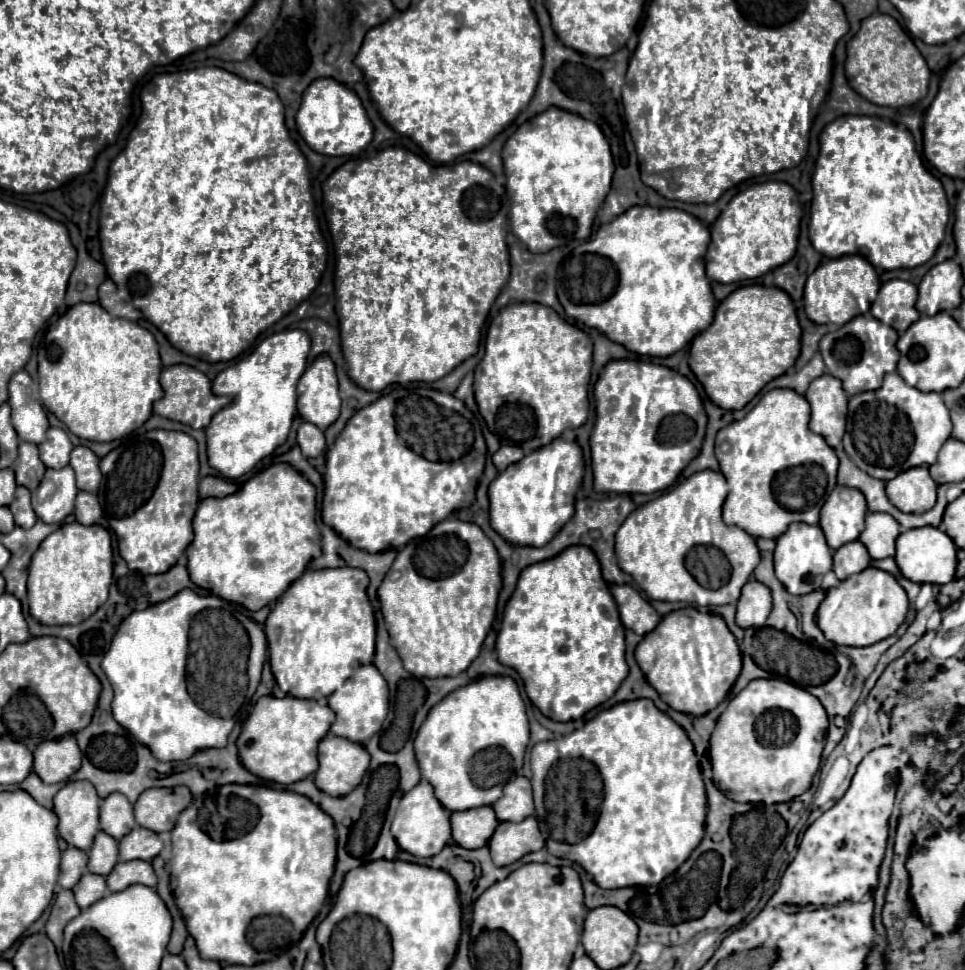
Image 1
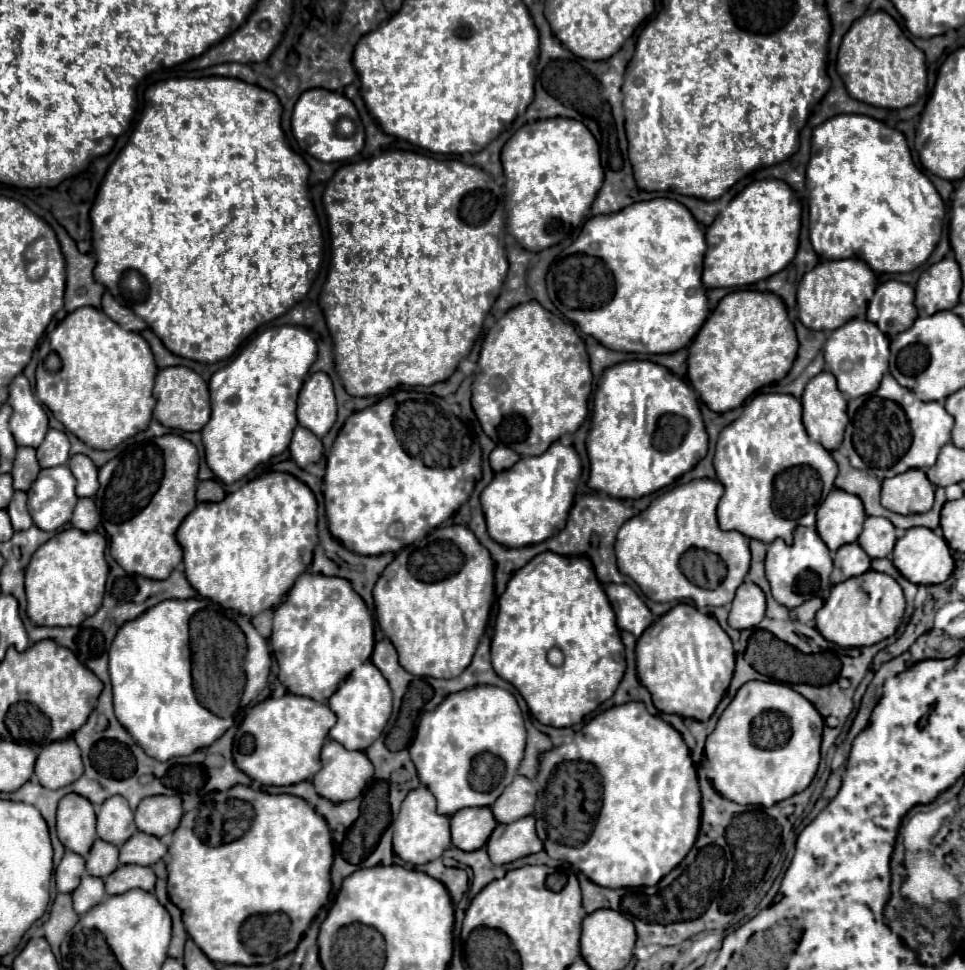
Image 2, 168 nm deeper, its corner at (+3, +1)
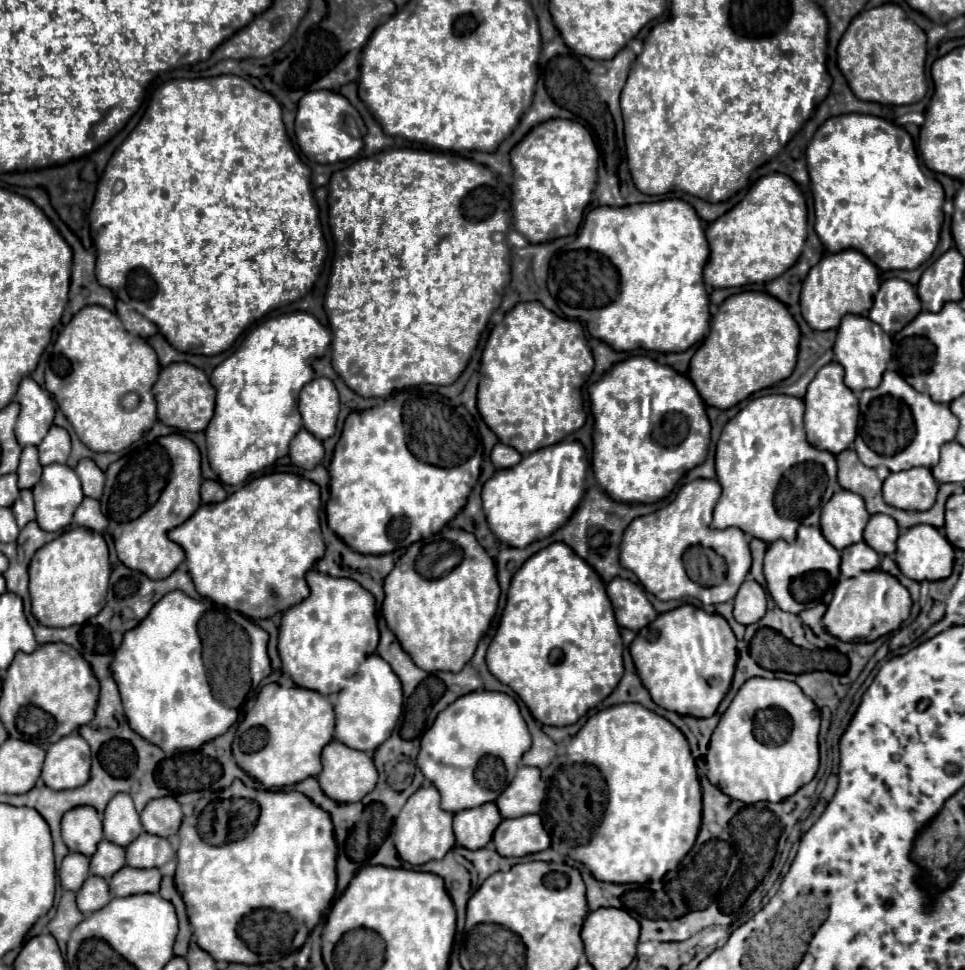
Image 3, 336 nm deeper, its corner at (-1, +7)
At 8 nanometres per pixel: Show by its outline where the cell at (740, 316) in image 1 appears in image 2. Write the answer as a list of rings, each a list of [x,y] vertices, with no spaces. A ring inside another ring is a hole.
[[[755,290],[731,292],[717,304],[689,346],[689,382],[709,410],[729,412],[759,388],[785,378],[797,356],[797,346],[795,328],[779,296]]]

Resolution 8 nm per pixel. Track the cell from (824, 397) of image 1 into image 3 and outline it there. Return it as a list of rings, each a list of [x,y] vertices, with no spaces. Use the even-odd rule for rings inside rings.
[[[831,362],[823,366],[813,382],[807,388],[805,394],[805,432],[807,440],[819,448],[827,450],[831,454],[839,454],[849,448],[849,444],[855,440],[857,434],[857,418],[859,418],[859,402],[855,394],[845,386],[843,382],[843,368],[837,362]]]

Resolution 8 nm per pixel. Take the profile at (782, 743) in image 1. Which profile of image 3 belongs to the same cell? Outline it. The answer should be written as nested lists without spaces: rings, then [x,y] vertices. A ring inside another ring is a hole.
[[[749,678],[711,736],[707,778],[733,800],[749,805],[777,803],[793,796],[817,774],[819,720],[819,708],[795,682]]]

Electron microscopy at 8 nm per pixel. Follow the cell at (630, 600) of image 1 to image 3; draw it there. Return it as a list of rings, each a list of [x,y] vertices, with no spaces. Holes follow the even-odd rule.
[[[623,578],[611,580],[607,584],[607,594],[613,602],[615,618],[623,628],[639,632],[651,620],[657,618],[657,612],[653,610],[651,602],[645,596],[645,590],[631,580]]]

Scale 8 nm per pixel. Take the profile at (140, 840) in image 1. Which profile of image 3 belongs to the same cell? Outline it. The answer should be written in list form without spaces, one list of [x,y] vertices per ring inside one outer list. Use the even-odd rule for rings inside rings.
[[[139,834],[127,848],[127,866],[133,868],[159,868],[169,862],[175,852],[167,838],[153,834]]]

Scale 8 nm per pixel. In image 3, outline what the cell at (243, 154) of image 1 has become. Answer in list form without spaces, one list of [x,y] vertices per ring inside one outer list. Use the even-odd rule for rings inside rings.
[[[235,74],[195,80],[169,80],[153,92],[141,122],[117,148],[105,168],[89,212],[91,238],[97,248],[97,280],[101,286],[111,288],[119,300],[151,320],[167,338],[167,342],[177,350],[189,354],[191,350],[203,350],[193,352],[203,356],[213,356],[229,350],[235,340],[263,316],[303,298],[313,288],[321,272],[323,260],[327,256],[327,246],[319,224],[319,210],[311,192],[311,170],[301,162],[291,140],[287,138],[281,114],[281,104],[269,92],[255,88],[251,82]]]

